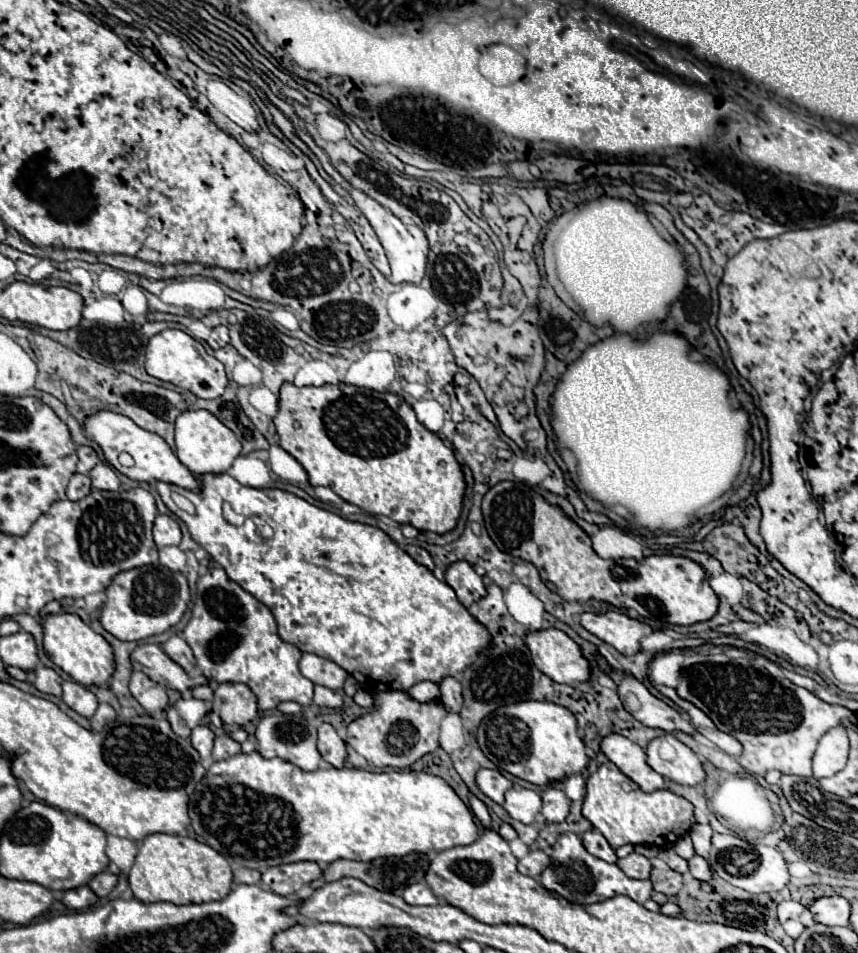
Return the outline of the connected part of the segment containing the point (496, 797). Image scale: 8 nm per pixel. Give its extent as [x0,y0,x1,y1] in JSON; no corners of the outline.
[476,770,512,804]

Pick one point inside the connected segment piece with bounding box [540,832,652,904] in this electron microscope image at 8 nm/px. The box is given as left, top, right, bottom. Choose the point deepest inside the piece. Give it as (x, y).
(581, 878)

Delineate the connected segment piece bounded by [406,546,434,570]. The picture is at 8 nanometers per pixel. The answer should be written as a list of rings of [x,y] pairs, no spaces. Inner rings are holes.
[[[406,546],[406,552],[416,560],[416,562],[420,562],[420,564],[424,564],[428,570],[434,570],[434,562],[432,562],[432,556],[424,550],[424,548],[420,548],[420,546]]]

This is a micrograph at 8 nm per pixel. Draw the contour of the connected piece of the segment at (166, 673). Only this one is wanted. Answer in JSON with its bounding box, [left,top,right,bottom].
[132,644,208,690]

